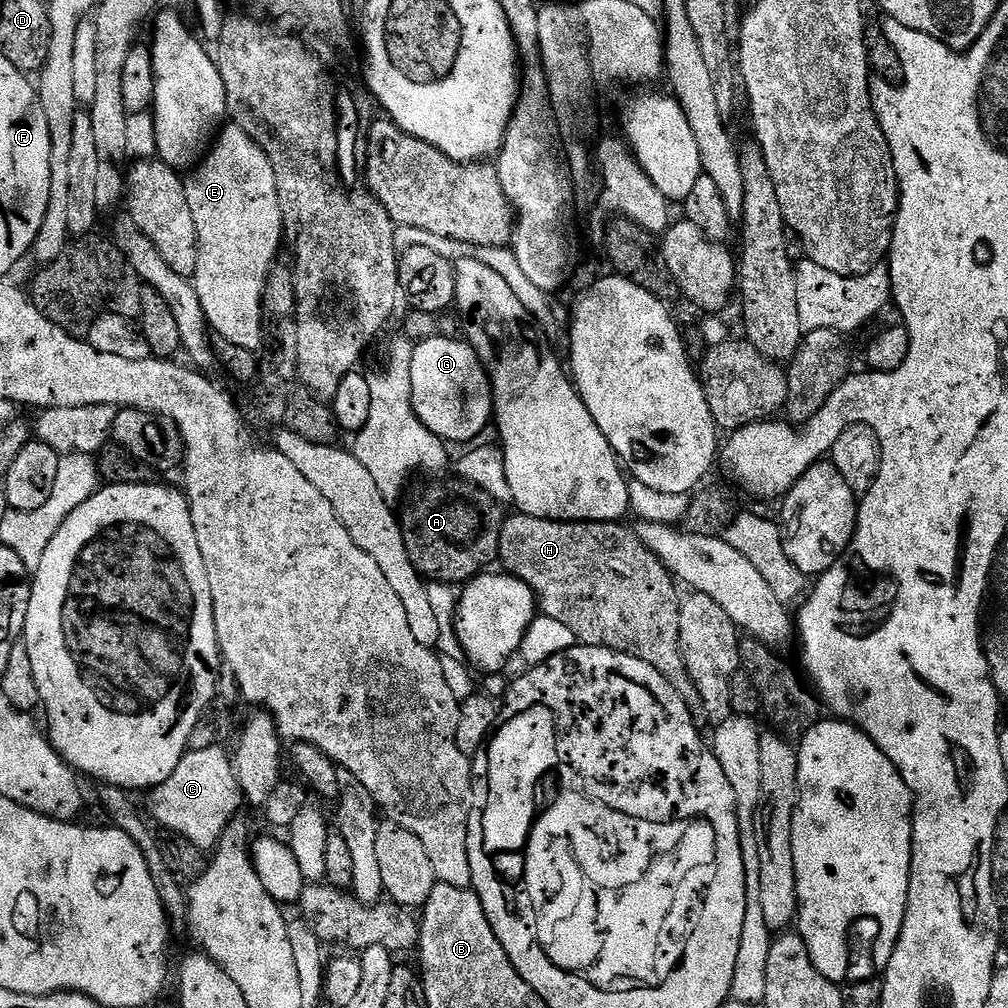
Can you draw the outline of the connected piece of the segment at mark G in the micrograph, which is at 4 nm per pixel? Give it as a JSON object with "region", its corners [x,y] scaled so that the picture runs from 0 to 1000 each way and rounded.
{"region":[[[434,332],[431,336],[424,336],[412,342],[408,351],[408,397],[413,414],[427,427],[441,438],[462,438],[477,431],[486,421],[490,410],[488,408],[488,382],[484,370],[478,364],[473,349],[467,341],[458,335],[444,336]]]}

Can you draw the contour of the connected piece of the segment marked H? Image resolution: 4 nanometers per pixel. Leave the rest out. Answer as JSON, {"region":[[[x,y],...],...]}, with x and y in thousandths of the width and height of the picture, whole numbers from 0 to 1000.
{"region":[[[508,510],[503,513],[496,527],[496,550],[495,559],[499,566],[506,571],[513,571],[532,591],[535,606],[539,610],[550,613],[550,617],[558,617],[565,625],[569,625],[572,636],[576,640],[584,643],[604,643],[610,647],[619,647],[623,651],[633,653],[637,657],[645,657],[653,669],[657,669],[673,685],[673,688],[680,692],[690,690],[690,683],[687,679],[685,669],[681,665],[679,656],[679,645],[675,642],[675,596],[676,588],[671,588],[673,584],[672,576],[666,567],[659,563],[659,559],[653,555],[649,549],[639,541],[631,532],[626,523],[618,524],[620,521],[615,518],[585,518],[584,516],[543,516],[542,514],[530,514],[519,510]]]}

